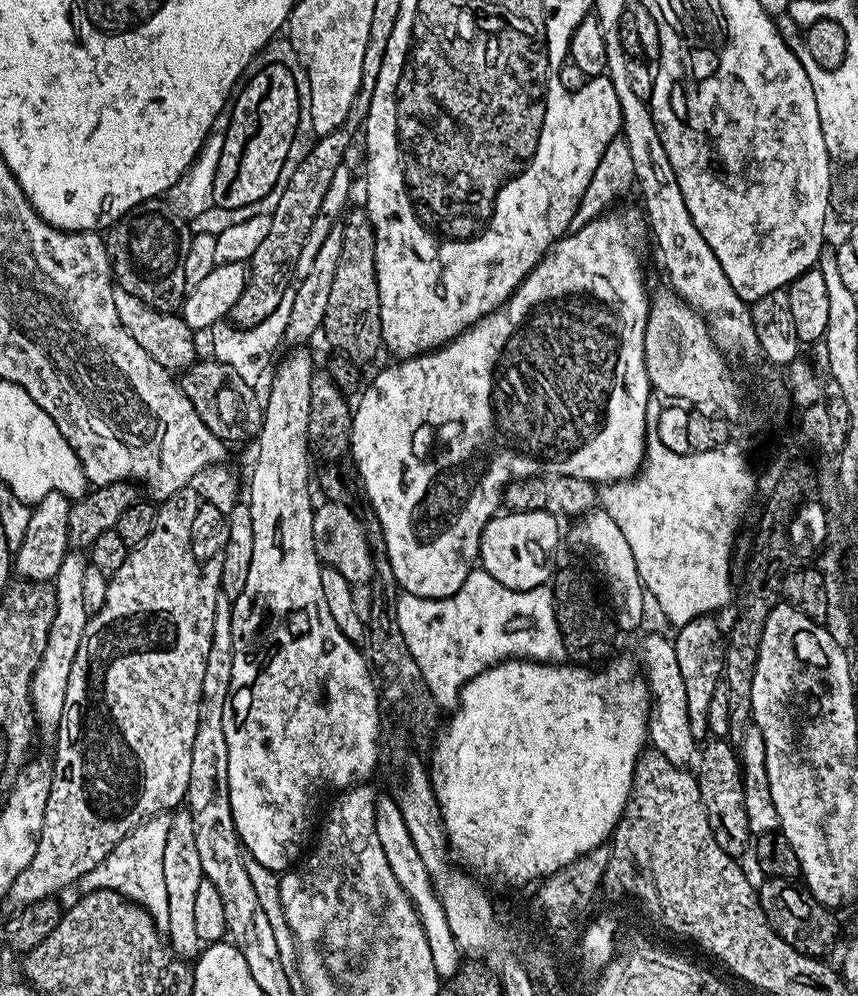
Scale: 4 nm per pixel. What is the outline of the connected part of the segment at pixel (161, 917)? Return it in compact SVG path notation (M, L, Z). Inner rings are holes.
M161 814L152 816L149 820L144 821L136 827L133 832L126 834L126 838L122 838L122 842L118 842L118 846L114 846L114 850L110 850L110 854L106 854L106 858L102 858L102 862L98 862L98 866L94 866L94 870L90 870L78 884L84 892L96 892L100 888L102 890L110 890L116 892L120 896L124 896L127 900L131 900L134 904L146 909L156 921L157 928L167 929L167 915L169 913L169 899L166 896L165 877L162 874L162 854L165 849L166 834L169 833L171 824L171 815Z

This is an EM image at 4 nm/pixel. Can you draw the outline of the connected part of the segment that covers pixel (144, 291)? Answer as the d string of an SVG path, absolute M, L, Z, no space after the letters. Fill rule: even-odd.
M163 199L131 208L106 232L115 283L159 312L179 309L186 295L186 250L192 237L189 221L178 218Z

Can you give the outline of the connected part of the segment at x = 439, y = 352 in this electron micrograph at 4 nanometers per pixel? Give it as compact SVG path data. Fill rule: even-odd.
M639 207L615 208L605 212L594 222L561 236L501 308L482 317L467 332L463 332L443 348L426 352L422 356L401 359L393 368L382 369L369 384L367 381L366 387L359 393L360 405L355 405L352 414L350 460L355 464L372 503L375 523L380 523L392 576L404 587L401 589L407 595L437 600L452 596L460 589L462 582L466 582L477 563L482 530L486 522L501 511L502 493L512 481L540 478L549 472L554 476L591 480L593 485L603 486L609 482L629 479L643 465L646 437L650 432L648 399L654 396L644 357L650 292L644 289L644 272L640 269L639 252L640 239L646 236L646 221ZM540 456L548 456L548 464Z

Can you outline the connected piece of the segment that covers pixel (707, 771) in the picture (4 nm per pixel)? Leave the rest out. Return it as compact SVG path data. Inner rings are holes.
M709 739L699 753L699 762L700 772L697 771L695 777L698 790L702 794L702 806L706 806L706 818L710 822L710 830L714 830L714 842L718 842L718 846L722 846L722 850L726 850L728 856L740 858L747 848L749 851L750 833L746 818L744 776L740 770L737 749L727 739Z

